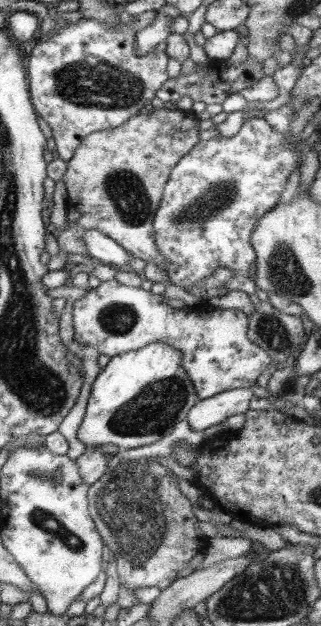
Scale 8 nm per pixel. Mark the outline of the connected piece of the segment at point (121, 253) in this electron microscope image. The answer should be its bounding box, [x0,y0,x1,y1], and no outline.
[82,230,135,269]

